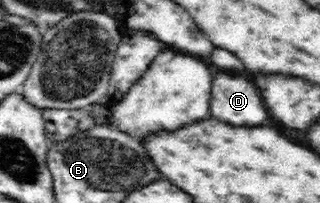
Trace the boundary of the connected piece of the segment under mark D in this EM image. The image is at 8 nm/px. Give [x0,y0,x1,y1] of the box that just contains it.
[211,75,269,127]

